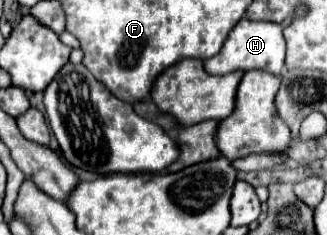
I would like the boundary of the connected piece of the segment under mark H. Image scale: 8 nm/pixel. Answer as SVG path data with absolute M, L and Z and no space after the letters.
M239 20L237 26L229 32L229 38L225 40L221 52L213 58L205 60L205 70L215 76L223 76L235 70L247 72L247 70L267 70L269 74L281 76L285 66L285 40L281 34L281 28L275 22L251 22L251 20Z

